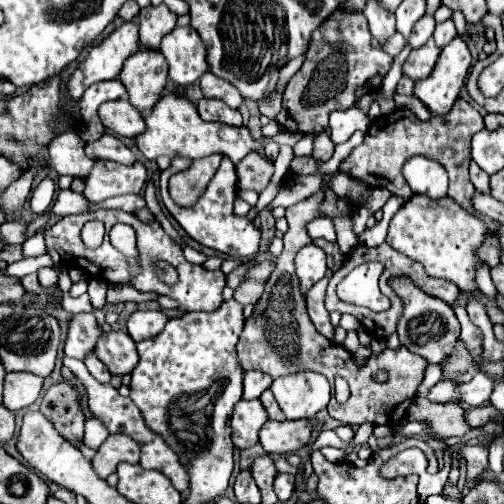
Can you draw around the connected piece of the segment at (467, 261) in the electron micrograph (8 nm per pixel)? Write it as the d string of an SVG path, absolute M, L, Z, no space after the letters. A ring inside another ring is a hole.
M414 194L390 220L386 242L404 256L420 262L428 276L450 280L460 288L460 292L468 292L474 298L478 290L474 282L474 268L480 262L474 256L474 250L482 244L486 232L486 224L462 210L462 206L452 198L444 196L440 200L432 200L428 196ZM432 204L438 204L442 208L430 208Z

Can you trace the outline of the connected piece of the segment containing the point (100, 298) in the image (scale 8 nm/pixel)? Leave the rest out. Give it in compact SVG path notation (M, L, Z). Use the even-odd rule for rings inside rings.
M96 278L88 280L88 296L90 296L90 302L96 310L100 310L106 304L106 290L108 290L106 282L96 280Z

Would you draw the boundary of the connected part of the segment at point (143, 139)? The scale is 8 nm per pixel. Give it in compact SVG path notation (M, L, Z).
M176 94L162 96L160 102L152 108L152 112L144 118L144 122L146 122L146 132L136 136L136 144L148 160L156 160L160 156L168 156L168 158L184 156L196 160L218 152L230 156L230 160L238 164L258 144L246 126L236 128L236 126L226 126L222 122L204 122L198 116L196 104L192 104L186 96L176 96Z

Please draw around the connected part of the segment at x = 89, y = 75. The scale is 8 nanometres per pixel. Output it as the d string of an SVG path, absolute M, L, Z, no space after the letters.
M124 22L110 36L106 36L102 40L102 44L94 46L90 50L88 58L72 74L72 78L68 82L70 98L78 100L82 96L82 92L94 82L102 82L106 78L118 78L124 60L128 56L132 56L138 48L140 48L138 24Z

